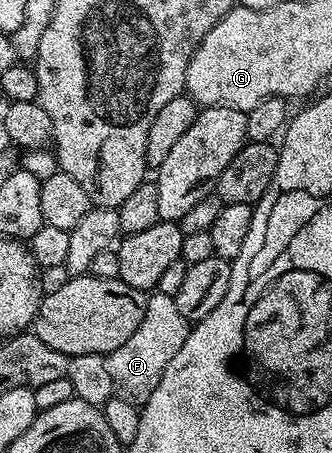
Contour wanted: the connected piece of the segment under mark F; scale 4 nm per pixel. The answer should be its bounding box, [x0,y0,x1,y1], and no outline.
[106,292,192,407]

